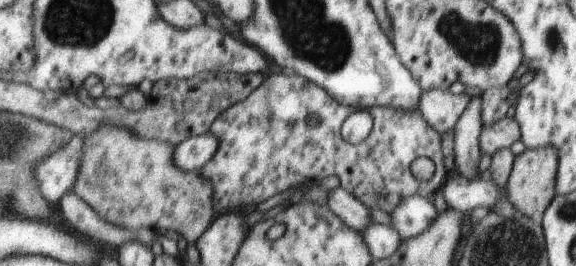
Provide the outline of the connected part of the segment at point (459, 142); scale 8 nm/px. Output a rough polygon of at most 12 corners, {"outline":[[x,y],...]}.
{"outline":[[481,96],[471,98],[452,131],[455,166],[479,177]]}

